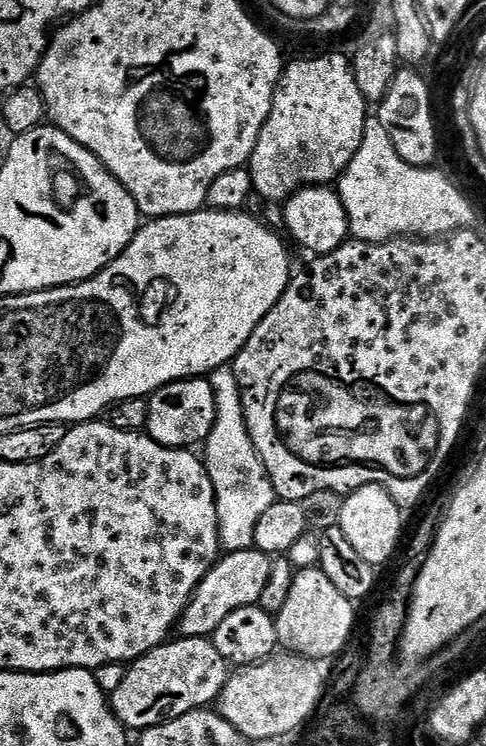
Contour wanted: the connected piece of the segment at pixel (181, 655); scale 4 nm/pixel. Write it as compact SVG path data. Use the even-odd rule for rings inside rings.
M172 638L167 642L155 648L152 652L147 652L140 660L132 661L130 667L125 671L124 677L122 678L122 684L118 686L116 690L110 695L110 703L112 705L112 713L114 713L117 719L120 720L121 724L124 725L125 729L132 730L143 730L145 728L153 728L159 724L165 724L167 720L173 720L174 718L182 718L182 714L190 714L194 710L199 708L208 708L209 706L215 705L220 699L220 692L224 688L224 684L228 680L230 675L230 666L222 658L222 654L218 654L218 650L214 650L211 639L198 639L198 638Z

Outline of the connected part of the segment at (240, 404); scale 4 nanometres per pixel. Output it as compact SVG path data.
M231 367L214 370L207 379L214 390L216 421L202 445L202 463L214 486L223 551L241 552L253 547L254 526L258 526L258 518L262 518L262 514L266 514L266 510L277 503L278 497L268 480L264 463L252 445L244 417L244 399L240 397L238 382Z

